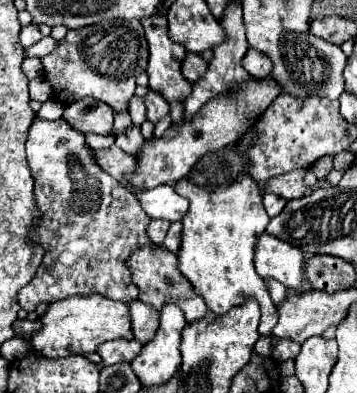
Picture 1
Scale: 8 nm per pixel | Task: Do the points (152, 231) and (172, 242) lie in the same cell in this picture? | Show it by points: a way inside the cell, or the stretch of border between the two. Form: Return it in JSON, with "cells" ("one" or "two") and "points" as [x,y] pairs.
{"cells":"two","points":[[161,246],[163,240],[167,237],[167,232],[169,231],[169,228],[171,227],[172,223]]}

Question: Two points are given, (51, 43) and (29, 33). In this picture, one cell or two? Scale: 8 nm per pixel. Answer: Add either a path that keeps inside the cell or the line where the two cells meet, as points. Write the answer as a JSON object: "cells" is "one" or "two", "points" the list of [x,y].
{"cells":"two","points":[[25,49],[31,48],[31,46],[37,44],[37,42],[39,42],[39,40],[41,40],[41,38],[44,37]]}

